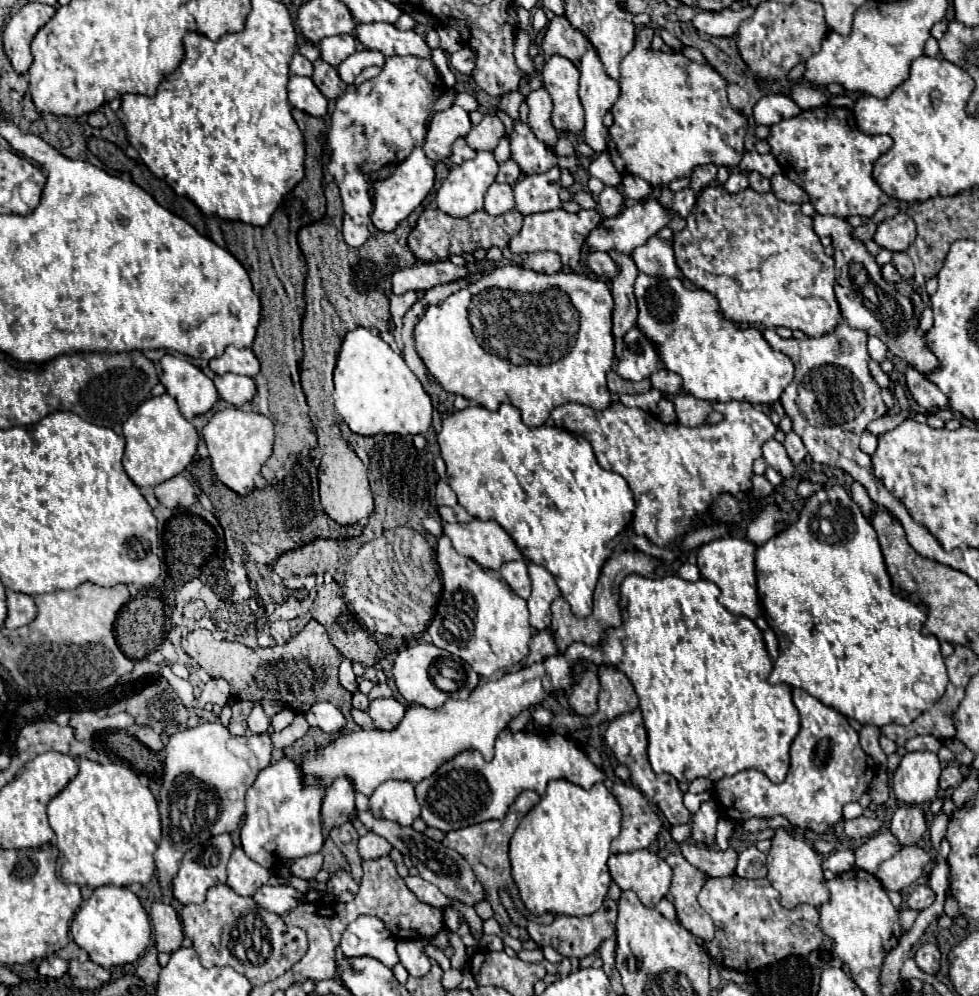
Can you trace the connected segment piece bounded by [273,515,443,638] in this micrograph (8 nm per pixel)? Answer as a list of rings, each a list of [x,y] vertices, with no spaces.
[[[371,515],[368,525],[358,537],[341,540],[316,539],[303,548],[285,552],[273,564],[273,570],[281,574],[281,578],[308,575],[323,577],[325,573],[330,573],[340,586],[345,587],[345,602],[349,610],[353,610],[357,620],[369,632],[401,636],[401,638],[425,632],[429,622],[433,620],[435,606],[443,590],[439,574],[437,574],[437,562],[433,560],[431,548],[427,546],[425,538],[413,528],[395,528],[395,530],[385,530],[383,534],[377,534],[377,530],[373,532],[369,526],[371,526]]]

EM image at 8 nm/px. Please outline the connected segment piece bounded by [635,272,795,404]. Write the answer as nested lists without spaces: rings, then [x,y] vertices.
[[[639,272],[635,280],[635,296],[639,306],[639,318],[637,326],[647,334],[649,340],[653,340],[661,352],[661,360],[667,370],[679,374],[683,378],[683,390],[693,394],[695,398],[709,400],[709,402],[749,402],[749,404],[773,404],[779,400],[783,390],[793,380],[793,362],[781,354],[775,352],[763,338],[761,330],[757,328],[739,328],[737,324],[725,320],[719,314],[717,300],[705,292],[705,290],[691,290],[689,284],[683,280],[663,280],[653,278],[643,272]]]

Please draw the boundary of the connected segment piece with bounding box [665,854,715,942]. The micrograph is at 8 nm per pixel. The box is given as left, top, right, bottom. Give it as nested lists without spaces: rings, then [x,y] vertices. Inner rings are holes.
[[[669,854],[665,860],[673,870],[667,900],[673,902],[681,926],[709,942],[715,936],[715,926],[711,916],[697,902],[697,894],[705,884],[705,874],[693,868],[681,854]]]

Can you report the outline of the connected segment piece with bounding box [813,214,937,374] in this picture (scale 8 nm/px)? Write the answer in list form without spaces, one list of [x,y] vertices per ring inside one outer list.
[[[815,214],[813,226],[819,236],[829,236],[835,248],[835,266],[837,266],[837,280],[835,280],[835,298],[841,308],[841,316],[847,320],[851,328],[863,330],[869,336],[877,336],[883,340],[897,358],[905,360],[911,366],[917,366],[921,374],[929,374],[933,366],[937,366],[937,358],[925,350],[923,334],[915,326],[913,304],[907,296],[899,294],[897,288],[881,276],[881,268],[877,266],[875,258],[865,250],[865,244],[851,236],[851,226],[847,220],[829,216],[829,214]]]

